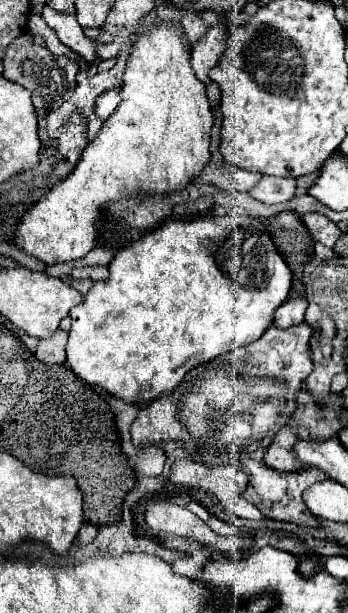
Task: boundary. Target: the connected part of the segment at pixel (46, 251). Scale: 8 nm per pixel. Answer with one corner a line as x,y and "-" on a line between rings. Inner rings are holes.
156,25
146,35
142,35
132,49
126,65
122,83
122,101
112,113
112,117
102,125
96,139
84,149
74,171
56,183
36,205
32,205
20,219
16,227
16,247
26,255
46,263
66,263
82,259
96,245
98,229
98,209
102,205
114,203
134,189
146,193
170,193
184,189
208,163
210,159
210,129
212,129
212,109
206,97
206,87
196,79
190,67
190,45
184,39
178,25

